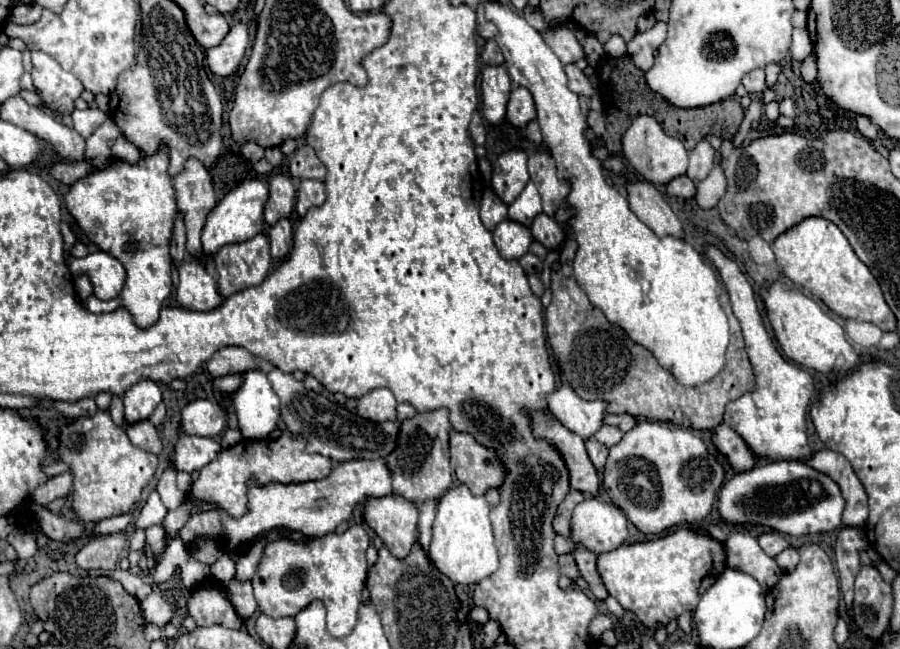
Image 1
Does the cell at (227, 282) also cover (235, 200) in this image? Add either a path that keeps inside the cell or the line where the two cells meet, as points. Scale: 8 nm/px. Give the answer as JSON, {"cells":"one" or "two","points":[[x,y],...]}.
{"cells":"two","points":[[211,260],[224,245],[242,243],[242,241],[253,239],[256,235],[264,232]]}

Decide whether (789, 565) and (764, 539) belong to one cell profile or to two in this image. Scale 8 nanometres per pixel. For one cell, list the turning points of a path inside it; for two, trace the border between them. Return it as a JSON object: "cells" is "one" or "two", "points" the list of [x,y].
{"cells":"two","points":[[775,558],[784,549],[787,549],[790,545]]}

